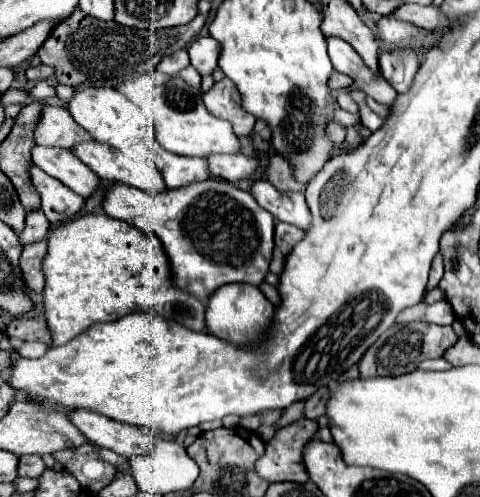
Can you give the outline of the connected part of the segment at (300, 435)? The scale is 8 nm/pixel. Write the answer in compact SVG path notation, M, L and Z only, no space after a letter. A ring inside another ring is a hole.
M298 419L282 429L266 443L264 455L256 461L256 473L268 481L308 481L308 475L302 465L302 447L316 435L318 423L310 419ZM300 463L300 471L298 471Z

